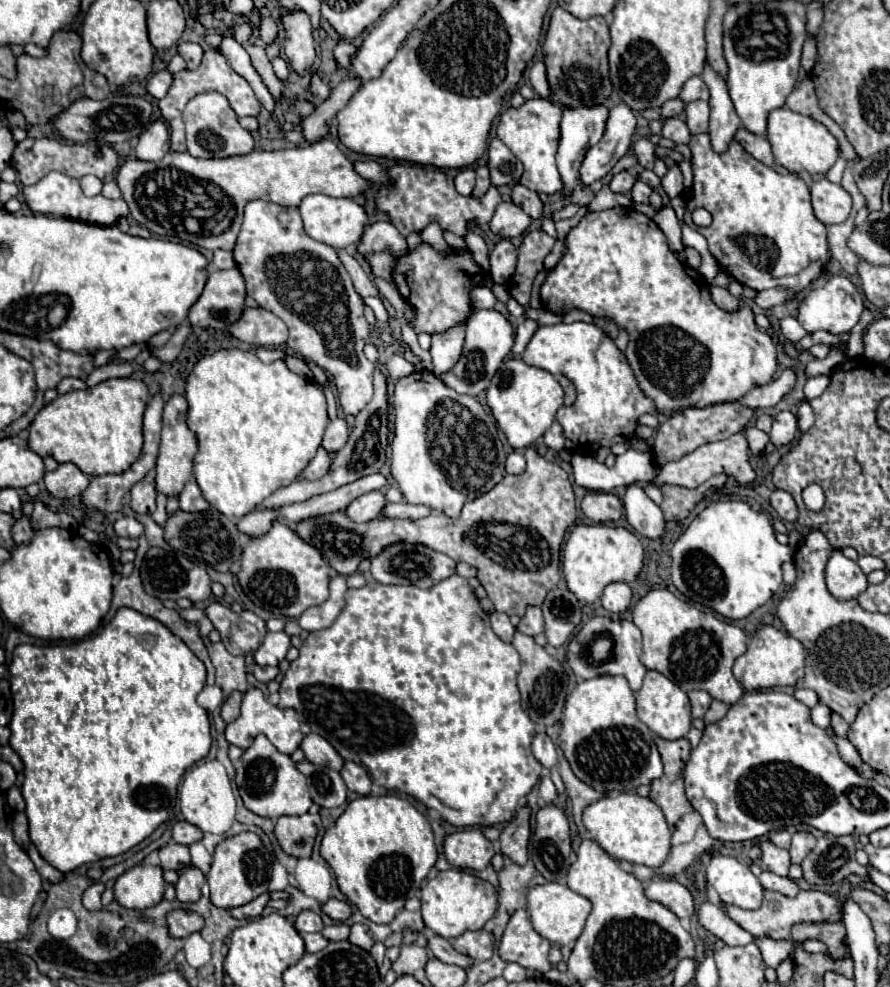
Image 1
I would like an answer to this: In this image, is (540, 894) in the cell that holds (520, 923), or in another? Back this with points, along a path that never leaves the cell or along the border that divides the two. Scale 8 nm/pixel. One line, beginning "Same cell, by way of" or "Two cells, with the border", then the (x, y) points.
Two cells, with the border (526, 909), (531, 918), (533, 929), (539, 935), (552, 942), (553, 945)

